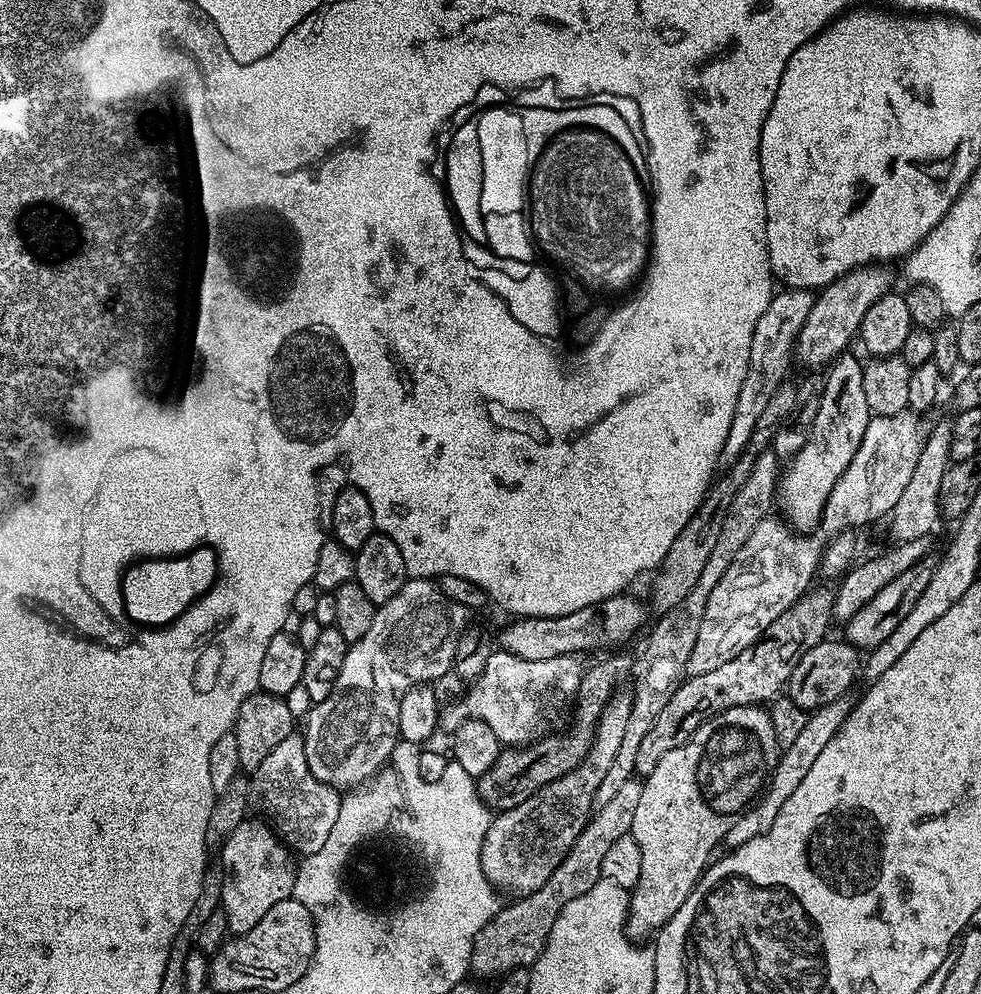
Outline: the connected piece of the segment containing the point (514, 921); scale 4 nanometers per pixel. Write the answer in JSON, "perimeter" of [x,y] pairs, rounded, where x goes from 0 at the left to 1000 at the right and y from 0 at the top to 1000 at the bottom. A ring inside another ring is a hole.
{"perimeter":[[[645,783],[630,791],[630,799],[622,803],[622,807],[611,810],[607,814],[599,830],[585,847],[578,863],[566,873],[561,883],[544,899],[523,904],[522,910],[511,912],[510,916],[486,940],[482,949],[480,977],[489,982],[509,984],[524,974],[538,974],[552,960],[559,950],[561,936],[567,930],[573,911],[580,909],[585,903],[597,899],[601,891],[614,884],[612,872],[618,855],[622,855],[622,847],[630,847],[630,843],[641,840],[644,836],[646,818],[650,812],[650,803],[654,799],[654,788]]]}

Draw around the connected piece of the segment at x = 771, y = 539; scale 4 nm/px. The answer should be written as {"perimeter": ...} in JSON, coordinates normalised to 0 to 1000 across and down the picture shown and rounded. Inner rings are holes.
{"perimeter":[[[784,521],[773,525],[760,549],[752,553],[740,577],[736,577],[732,590],[724,596],[720,618],[716,618],[716,630],[712,632],[712,646],[707,646],[707,654],[703,654],[701,680],[732,674],[732,670],[756,658],[760,650],[783,633],[789,622],[829,591],[828,582],[833,582],[836,569],[838,543],[828,539],[832,537],[817,537],[795,523]]]}

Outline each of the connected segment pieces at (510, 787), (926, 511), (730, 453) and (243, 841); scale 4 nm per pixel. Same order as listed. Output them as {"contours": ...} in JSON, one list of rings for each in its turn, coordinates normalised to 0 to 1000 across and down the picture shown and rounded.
{"contours":[[[[636,654],[625,655],[625,660],[620,660],[617,664],[610,665],[604,672],[600,671],[596,675],[594,682],[591,684],[591,692],[587,695],[585,706],[593,712],[599,712],[599,716],[593,717],[588,722],[583,730],[583,736],[575,736],[572,740],[558,740],[558,738],[555,738],[543,744],[540,748],[515,752],[511,756],[509,763],[504,767],[504,771],[499,771],[499,775],[495,779],[487,782],[483,789],[483,797],[497,814],[505,815],[507,818],[520,815],[525,809],[536,807],[536,803],[540,803],[545,797],[552,795],[552,791],[573,783],[578,777],[585,775],[595,766],[596,761],[599,759],[599,754],[603,752],[608,726],[612,722],[616,709],[623,704],[624,697],[633,691],[632,684],[638,683],[637,685],[639,685],[646,676],[645,661],[642,662],[638,657],[632,655]]],[[[967,422],[956,424],[945,436],[940,453],[936,457],[936,469],[932,469],[932,477],[928,477],[928,486],[919,493],[919,501],[915,501],[915,509],[907,517],[909,523],[909,543],[916,545],[928,541],[949,540],[958,523],[956,494],[960,487],[960,479],[969,464],[968,445],[971,443],[970,426]]],[[[805,290],[792,293],[787,299],[785,308],[781,308],[781,312],[776,313],[777,320],[773,320],[773,328],[767,330],[765,368],[760,372],[760,384],[754,386],[756,393],[752,395],[752,408],[748,408],[748,422],[744,425],[744,437],[740,437],[737,458],[739,464],[751,463],[760,453],[760,445],[765,445],[765,437],[769,437],[769,433],[773,429],[773,421],[777,421],[781,408],[785,405],[785,400],[789,400],[789,392],[793,392],[793,388],[797,388],[804,381],[803,369],[809,366],[811,341],[818,328],[822,328],[822,320],[826,317],[826,308],[830,308],[831,303],[832,299],[825,291]]],[[[252,823],[227,845],[222,868],[228,874],[224,908],[232,921],[232,937],[244,940],[255,937],[283,907],[295,904],[300,895],[303,870],[299,858],[268,824]]]]}

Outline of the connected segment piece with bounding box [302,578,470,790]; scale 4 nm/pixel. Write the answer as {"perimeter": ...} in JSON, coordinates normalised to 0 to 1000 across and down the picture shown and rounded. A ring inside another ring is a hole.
{"perimeter":[[[417,581],[398,606],[383,612],[377,634],[366,644],[356,647],[353,666],[349,666],[349,678],[345,678],[345,686],[340,686],[336,702],[319,708],[309,725],[312,767],[316,779],[320,779],[324,787],[344,795],[362,795],[376,788],[399,765],[402,751],[409,743],[406,714],[410,710],[410,702],[414,702],[422,690],[440,688],[462,675],[468,642],[479,628],[477,620],[478,613],[455,602],[451,593],[436,581]]]}

